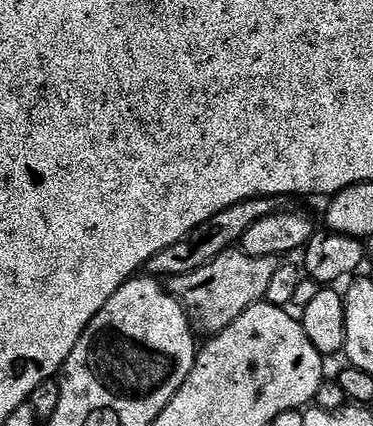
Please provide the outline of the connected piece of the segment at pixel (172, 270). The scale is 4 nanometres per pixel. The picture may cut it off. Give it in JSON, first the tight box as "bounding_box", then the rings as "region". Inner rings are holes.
{"bounding_box":[147,197,283,279],"region":[[[256,197],[247,199],[243,203],[235,203],[235,207],[227,207],[227,211],[219,211],[207,223],[199,223],[199,227],[192,229],[179,243],[171,243],[171,247],[163,247],[159,255],[155,255],[149,260],[147,269],[154,278],[168,279],[187,275],[215,259],[220,253],[234,248],[259,223],[259,219],[267,219],[267,215],[275,215],[282,208],[283,201],[279,197]]]}

